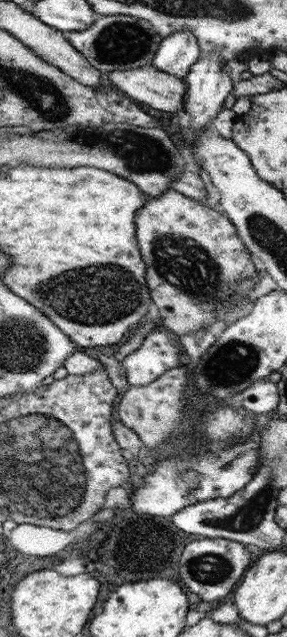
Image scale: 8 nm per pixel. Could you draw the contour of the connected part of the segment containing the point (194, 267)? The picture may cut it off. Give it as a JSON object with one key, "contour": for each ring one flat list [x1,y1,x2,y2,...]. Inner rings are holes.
{"contour":[[172,188,161,196,149,196,143,210,139,210,139,216,135,216,135,224,139,224,139,248,143,248,143,260,147,260,147,284,151,284,151,296,163,324,172,334,183,336,213,324,215,309,223,311,224,305,229,309,236,304,232,291,236,280,256,275,251,254,230,217]]}

